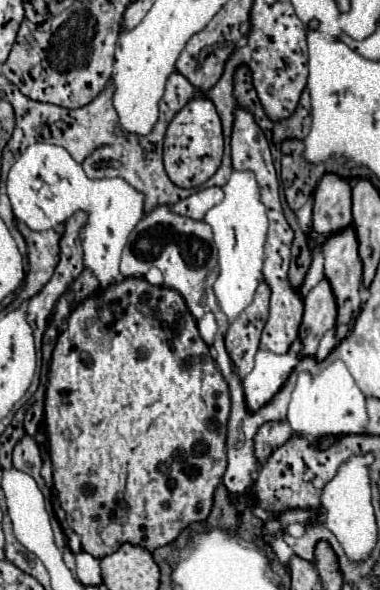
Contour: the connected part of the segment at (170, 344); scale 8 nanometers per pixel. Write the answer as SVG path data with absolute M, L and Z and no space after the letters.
M124 278L122 282L112 284L108 290L96 292L94 298L84 300L68 318L66 330L58 336L56 348L52 352L50 364L50 384L46 390L46 412L44 424L48 432L50 444L50 460L54 470L54 488L60 500L62 510L66 512L66 522L80 536L82 550L92 554L94 558L104 558L114 554L118 546L106 546L100 538L102 530L116 522L122 526L120 544L142 546L148 552L154 552L160 546L166 546L178 538L178 534L190 526L192 522L204 522L214 504L214 492L222 484L222 476L226 472L226 422L230 416L230 390L224 382L220 370L210 358L208 344L202 340L196 320L190 314L184 298L166 286L152 286L144 278Z

